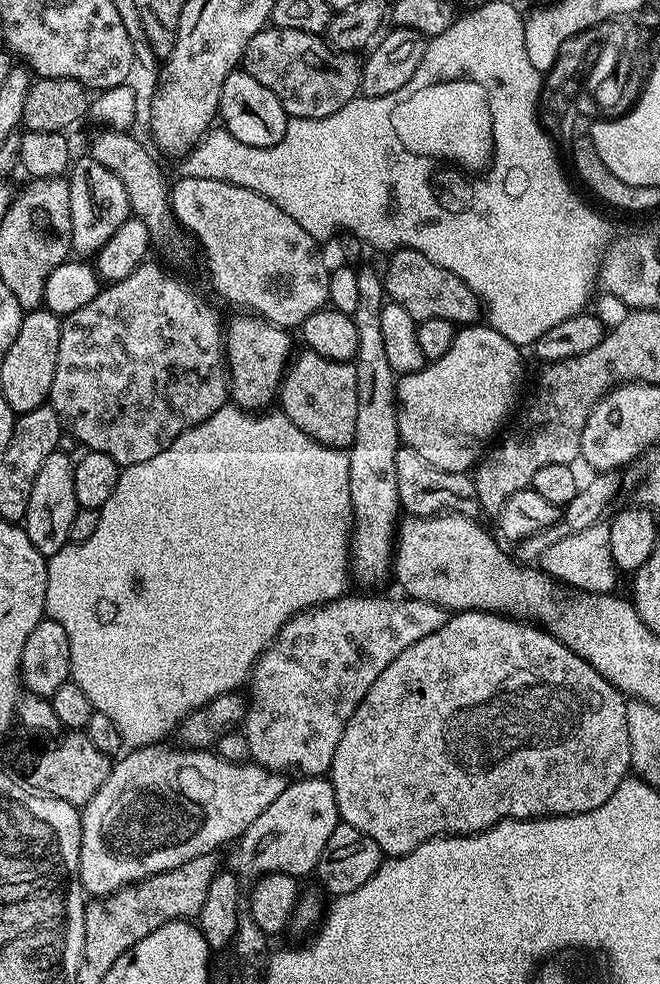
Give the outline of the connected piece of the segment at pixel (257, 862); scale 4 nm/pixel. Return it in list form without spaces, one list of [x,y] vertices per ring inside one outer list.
[[[324,776],[296,778],[285,783],[282,794],[254,818],[254,822],[244,831],[238,841],[240,849],[236,852],[235,871],[245,881],[255,881],[271,872],[290,874],[297,878],[315,873],[322,850],[330,839],[330,834],[340,823],[338,802],[334,798],[331,779]]]

